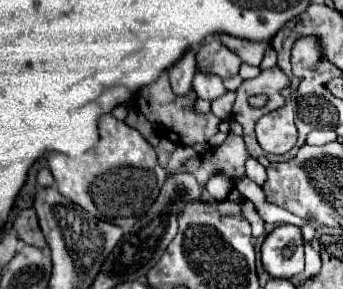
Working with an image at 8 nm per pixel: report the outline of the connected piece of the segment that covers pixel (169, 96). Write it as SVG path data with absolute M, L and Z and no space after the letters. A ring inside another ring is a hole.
M162 72L160 78L156 82L152 82L150 86L142 88L136 98L134 98L134 106L136 110L140 108L140 112L152 122L152 124L162 124L162 126L154 126L154 130L168 138L170 142L174 144L180 144L180 146L192 146L196 142L206 142L210 140L210 136L214 136L218 132L218 124L220 124L220 118L216 118L212 112L208 114L198 114L194 110L194 104L196 104L196 94L192 90L192 94L188 96L176 96L170 88L170 82L168 82L168 72Z

